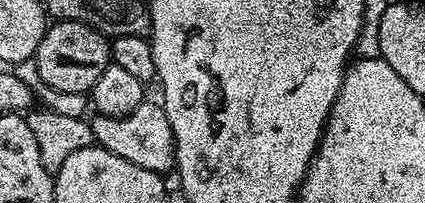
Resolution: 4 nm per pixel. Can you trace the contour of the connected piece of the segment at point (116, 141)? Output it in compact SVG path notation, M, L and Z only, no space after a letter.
M145 101L121 119L96 115L91 120L92 133L95 146L104 147L110 153L118 153L125 161L131 161L133 165L142 165L142 169L150 169L161 173L168 173L176 165L176 146L174 135L170 129L170 121L166 121L166 113L159 102Z

